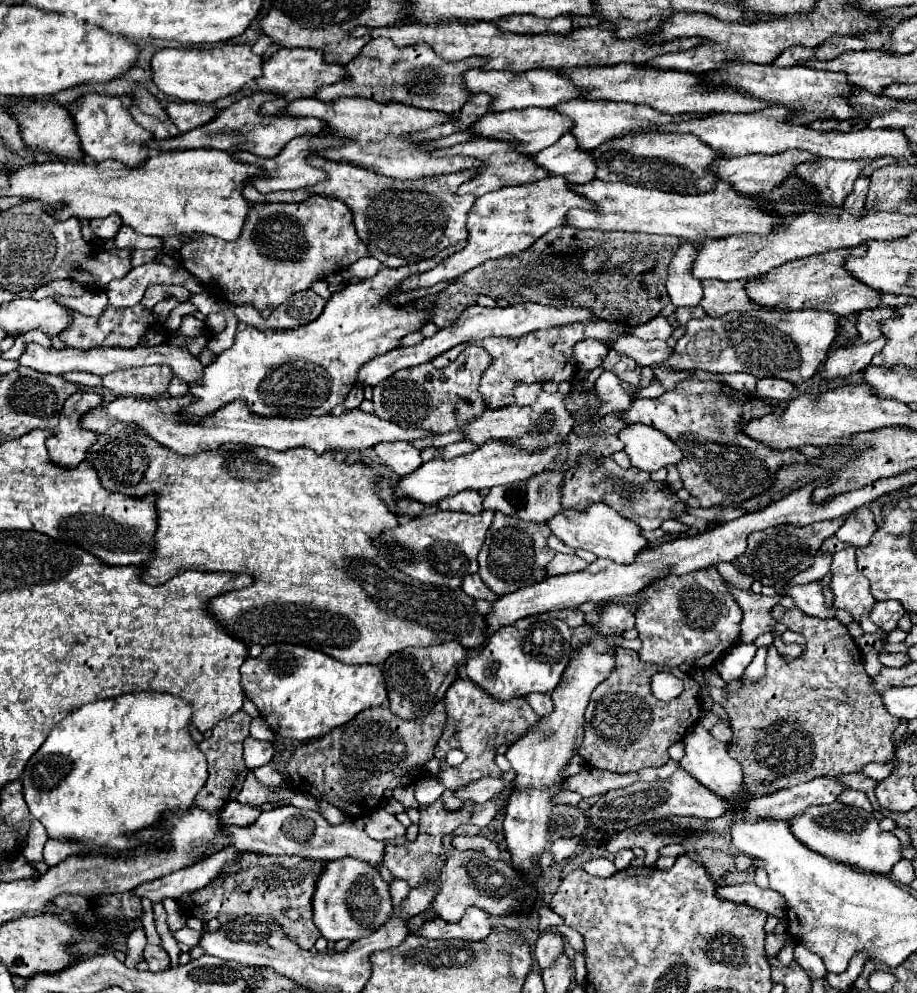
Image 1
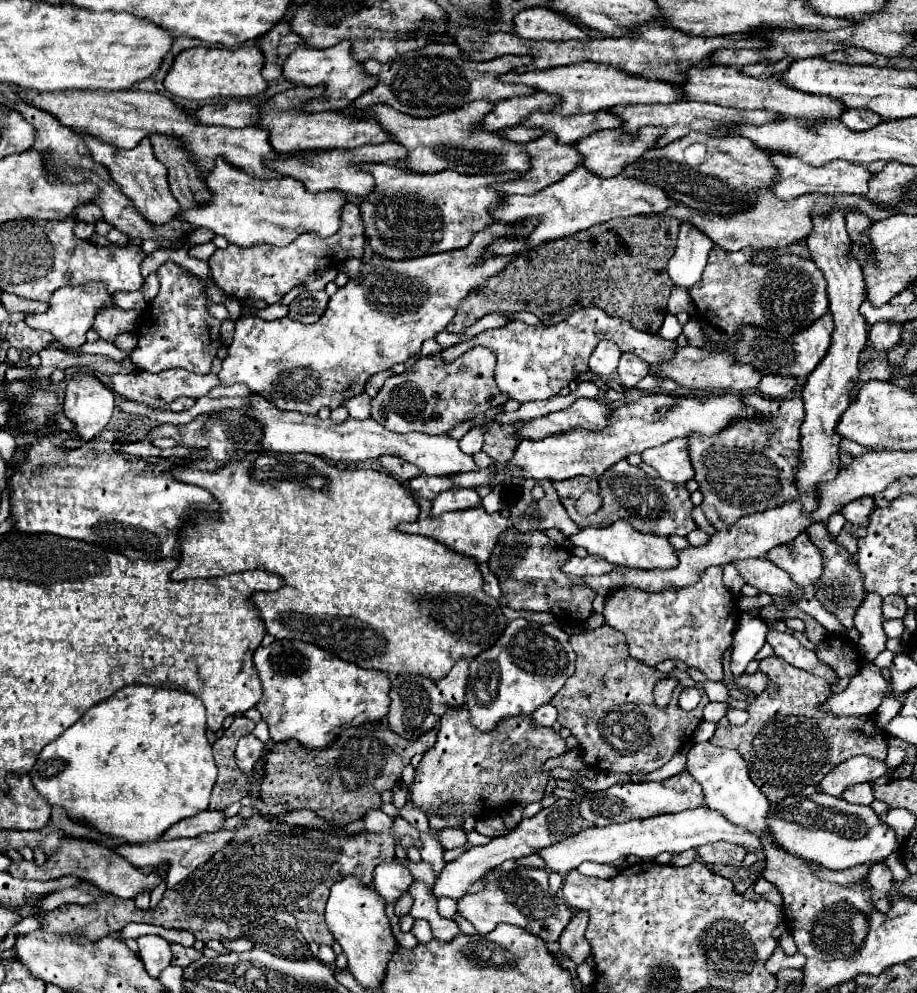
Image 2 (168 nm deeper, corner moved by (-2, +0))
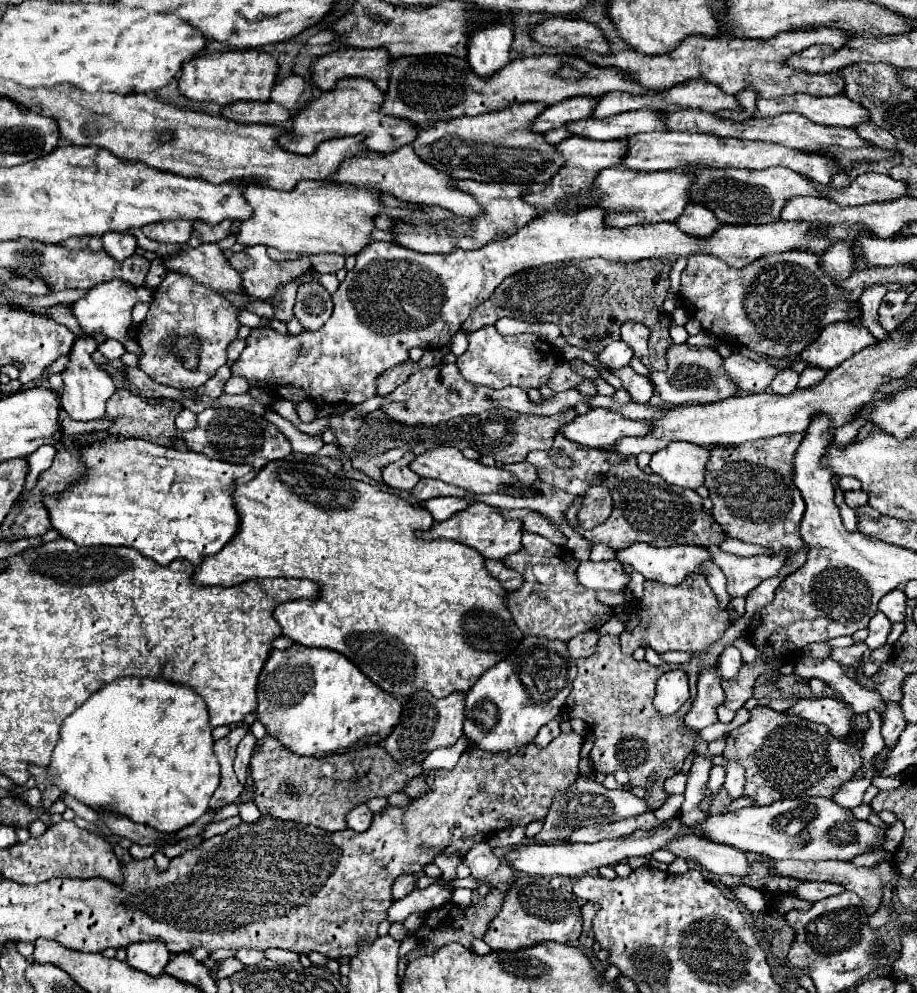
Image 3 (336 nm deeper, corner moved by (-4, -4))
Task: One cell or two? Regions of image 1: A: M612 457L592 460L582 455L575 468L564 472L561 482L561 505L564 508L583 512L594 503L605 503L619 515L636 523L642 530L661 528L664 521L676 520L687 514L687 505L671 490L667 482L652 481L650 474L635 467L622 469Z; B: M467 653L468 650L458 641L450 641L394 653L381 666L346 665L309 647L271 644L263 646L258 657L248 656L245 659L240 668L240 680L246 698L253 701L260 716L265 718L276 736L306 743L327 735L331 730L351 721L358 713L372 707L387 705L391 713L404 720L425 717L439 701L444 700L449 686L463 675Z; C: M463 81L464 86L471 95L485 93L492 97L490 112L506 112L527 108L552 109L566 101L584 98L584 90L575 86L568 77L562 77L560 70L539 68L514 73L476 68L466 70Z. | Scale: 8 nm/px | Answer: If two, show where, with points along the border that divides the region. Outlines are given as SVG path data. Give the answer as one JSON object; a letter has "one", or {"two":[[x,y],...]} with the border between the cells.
{"A":"one","B":{"two":[[381,666],[387,693],[387,704]]},"C":"one"}

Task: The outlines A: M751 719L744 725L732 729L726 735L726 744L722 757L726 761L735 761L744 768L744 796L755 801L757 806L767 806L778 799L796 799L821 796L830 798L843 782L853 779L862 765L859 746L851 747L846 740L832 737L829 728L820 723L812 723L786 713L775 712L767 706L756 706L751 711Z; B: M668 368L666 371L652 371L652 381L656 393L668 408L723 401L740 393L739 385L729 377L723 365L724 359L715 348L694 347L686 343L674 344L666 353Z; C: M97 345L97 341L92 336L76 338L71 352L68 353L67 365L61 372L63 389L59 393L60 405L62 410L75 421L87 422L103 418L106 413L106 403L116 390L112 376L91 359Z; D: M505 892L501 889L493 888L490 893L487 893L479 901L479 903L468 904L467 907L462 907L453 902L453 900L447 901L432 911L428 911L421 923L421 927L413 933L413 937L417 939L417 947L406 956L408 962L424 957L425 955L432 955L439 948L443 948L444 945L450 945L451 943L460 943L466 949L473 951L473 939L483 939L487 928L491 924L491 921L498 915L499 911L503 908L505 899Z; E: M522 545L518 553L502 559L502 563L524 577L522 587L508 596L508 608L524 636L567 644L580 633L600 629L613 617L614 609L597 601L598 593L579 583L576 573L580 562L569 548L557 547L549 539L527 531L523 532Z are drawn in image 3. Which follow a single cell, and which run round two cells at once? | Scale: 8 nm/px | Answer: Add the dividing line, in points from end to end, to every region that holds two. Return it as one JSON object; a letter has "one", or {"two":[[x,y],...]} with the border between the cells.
{"A":"one","B":"one","C":"one","D":"one","E":"one"}

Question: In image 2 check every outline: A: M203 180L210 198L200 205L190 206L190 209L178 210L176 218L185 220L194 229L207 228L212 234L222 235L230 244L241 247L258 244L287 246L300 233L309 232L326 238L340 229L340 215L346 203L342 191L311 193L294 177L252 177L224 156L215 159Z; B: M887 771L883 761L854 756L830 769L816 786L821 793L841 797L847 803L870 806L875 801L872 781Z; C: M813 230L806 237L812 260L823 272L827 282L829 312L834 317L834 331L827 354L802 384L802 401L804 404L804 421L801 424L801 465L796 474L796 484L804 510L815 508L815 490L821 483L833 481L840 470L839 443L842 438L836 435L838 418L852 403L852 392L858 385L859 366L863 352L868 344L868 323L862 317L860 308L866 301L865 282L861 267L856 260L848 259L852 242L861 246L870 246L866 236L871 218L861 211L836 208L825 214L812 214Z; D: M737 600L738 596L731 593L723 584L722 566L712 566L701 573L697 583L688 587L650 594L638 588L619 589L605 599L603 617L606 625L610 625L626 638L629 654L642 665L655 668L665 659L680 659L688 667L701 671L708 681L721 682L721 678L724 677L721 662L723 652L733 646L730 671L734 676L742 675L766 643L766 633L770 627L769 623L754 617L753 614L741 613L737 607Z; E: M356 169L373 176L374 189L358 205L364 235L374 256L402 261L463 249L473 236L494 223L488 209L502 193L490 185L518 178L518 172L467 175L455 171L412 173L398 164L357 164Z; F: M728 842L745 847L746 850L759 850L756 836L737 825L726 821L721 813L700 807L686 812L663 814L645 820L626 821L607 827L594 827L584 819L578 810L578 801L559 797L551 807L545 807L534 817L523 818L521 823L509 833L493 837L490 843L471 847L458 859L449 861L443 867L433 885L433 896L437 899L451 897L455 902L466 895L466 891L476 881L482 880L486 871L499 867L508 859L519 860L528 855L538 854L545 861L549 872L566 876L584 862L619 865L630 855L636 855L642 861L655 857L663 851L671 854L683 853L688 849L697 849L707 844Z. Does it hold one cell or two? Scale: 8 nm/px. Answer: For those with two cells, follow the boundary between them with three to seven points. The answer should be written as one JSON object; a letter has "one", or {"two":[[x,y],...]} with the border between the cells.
{"A":"one","B":{"two":[[870,784],[851,784],[841,796]]},"C":{"two":[[846,210],[844,212],[845,230],[852,241]]},"D":{"two":[[741,613],[732,630],[732,644]]},"E":"one","F":{"two":[[591,826],[545,846],[537,853]]}}

